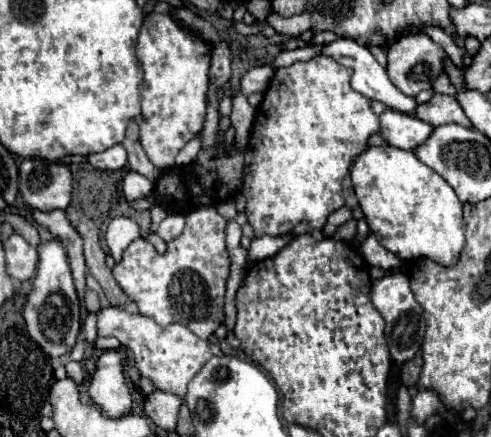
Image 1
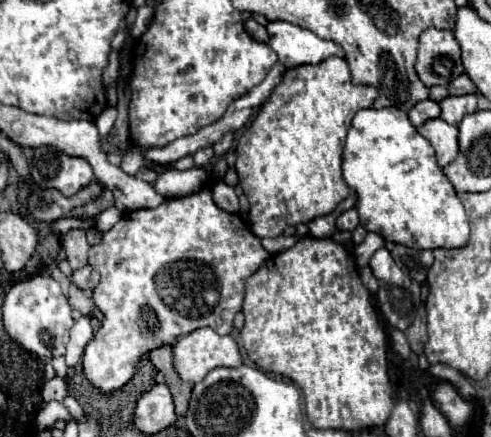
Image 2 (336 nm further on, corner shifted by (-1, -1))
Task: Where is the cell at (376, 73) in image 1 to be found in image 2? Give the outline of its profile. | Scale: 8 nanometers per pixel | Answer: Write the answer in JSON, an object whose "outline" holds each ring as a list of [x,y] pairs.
{"outline":[[[275,21],[267,25],[269,31],[269,45],[273,51],[279,55],[279,61],[285,67],[297,67],[297,65],[317,65],[323,59],[337,55],[337,57],[347,57],[345,49],[335,43],[321,39],[313,35],[311,31],[305,31],[297,25],[285,23],[285,21]]]}

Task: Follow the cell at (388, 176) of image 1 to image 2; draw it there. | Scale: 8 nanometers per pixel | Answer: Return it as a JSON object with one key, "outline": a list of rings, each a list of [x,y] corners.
{"outline":[[[397,107],[361,109],[343,149],[343,179],[357,193],[357,211],[367,231],[413,249],[461,249],[469,241],[469,219],[455,187],[437,165],[435,149]]]}

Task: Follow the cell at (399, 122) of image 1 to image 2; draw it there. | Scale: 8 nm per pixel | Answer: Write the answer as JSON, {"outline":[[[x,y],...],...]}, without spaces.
{"outline":[[[429,119],[417,127],[417,131],[433,145],[441,167],[449,165],[457,155],[457,125],[449,125],[443,119]]]}

